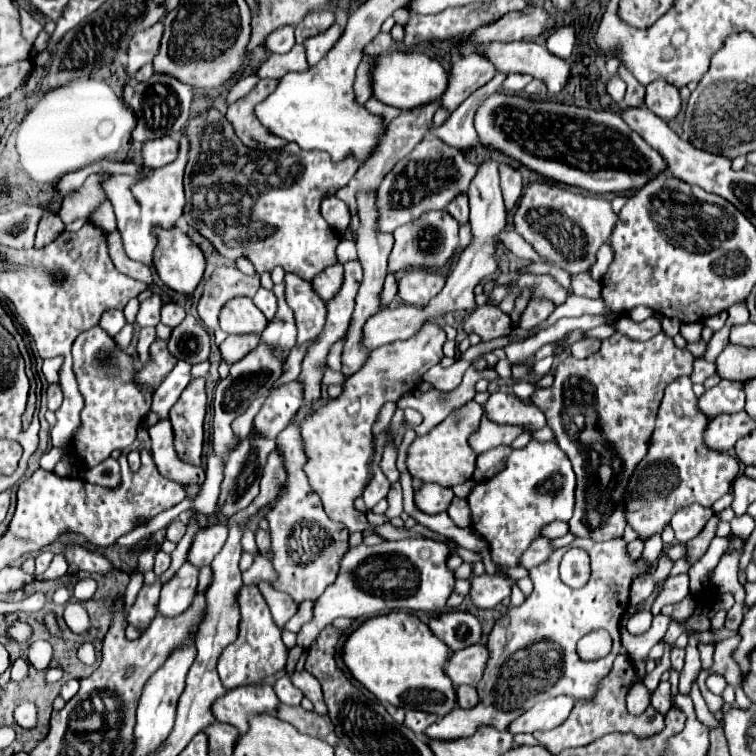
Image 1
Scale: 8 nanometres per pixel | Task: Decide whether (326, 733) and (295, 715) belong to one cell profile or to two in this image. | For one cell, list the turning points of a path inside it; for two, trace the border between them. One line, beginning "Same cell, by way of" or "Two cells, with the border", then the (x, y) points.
Same cell, by way of (314, 717)

